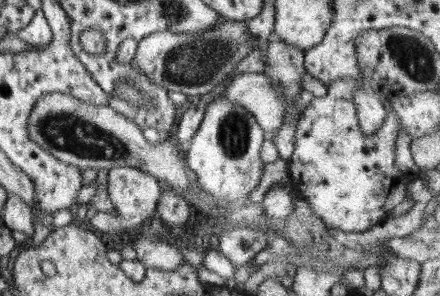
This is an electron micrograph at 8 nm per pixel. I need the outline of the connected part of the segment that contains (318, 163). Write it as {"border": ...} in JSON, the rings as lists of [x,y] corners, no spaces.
{"border":[[[340,78],[326,87],[327,93],[321,97],[314,97],[311,104],[301,112],[300,122],[296,126],[293,153],[288,159],[290,182],[294,190],[310,203],[314,214],[317,214],[326,225],[364,234],[374,225],[388,220],[392,209],[401,201],[413,200],[408,193],[408,183],[404,183],[404,176],[408,176],[408,171],[400,170],[395,163],[394,145],[400,134],[399,118],[396,111],[388,111],[383,129],[376,135],[366,137],[359,126],[355,107],[357,80]]]}

